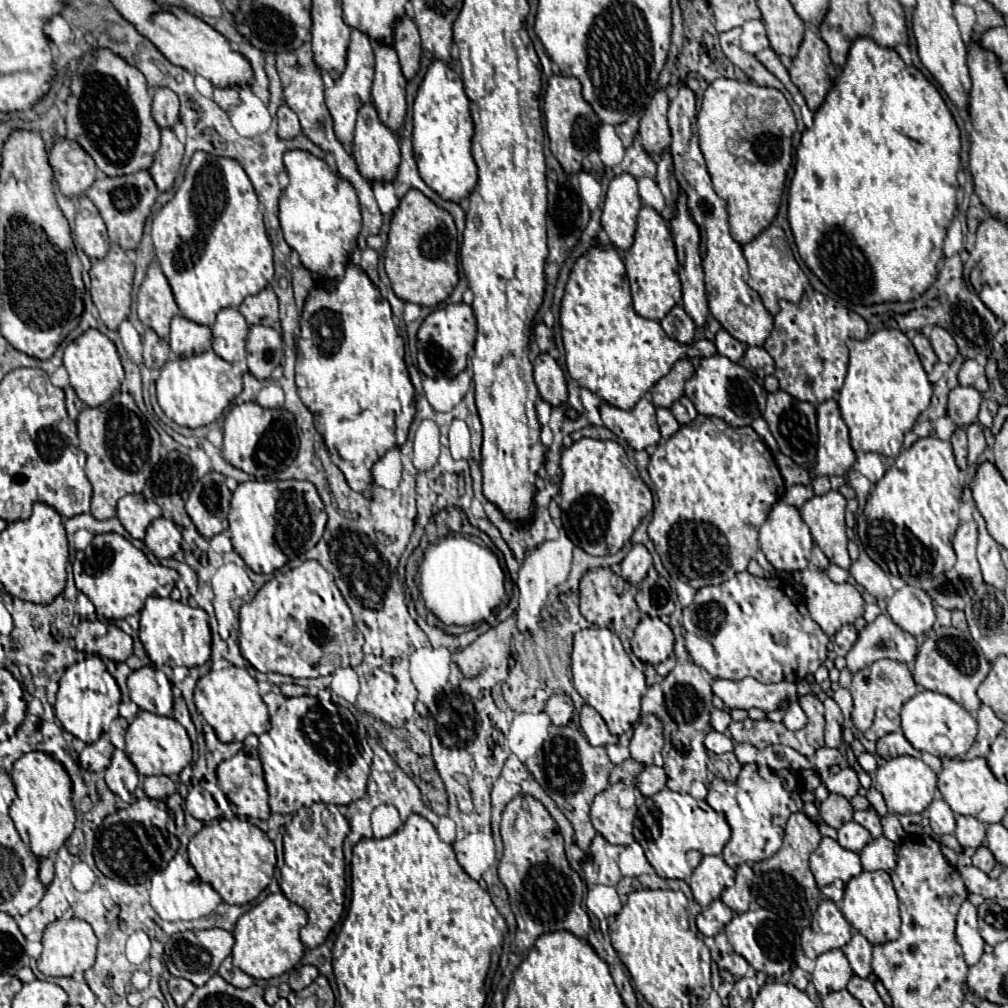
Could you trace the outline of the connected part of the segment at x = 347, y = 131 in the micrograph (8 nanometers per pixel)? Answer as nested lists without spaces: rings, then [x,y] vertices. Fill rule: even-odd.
[[[352,31],[350,45],[348,45],[348,57],[346,57],[346,71],[342,73],[340,79],[332,83],[332,87],[326,87],[326,107],[330,111],[332,123],[334,123],[334,135],[340,143],[352,143],[354,135],[354,125],[356,125],[356,115],[358,115],[358,105],[366,105],[372,101],[372,77],[374,77],[374,51],[370,39],[360,33]]]

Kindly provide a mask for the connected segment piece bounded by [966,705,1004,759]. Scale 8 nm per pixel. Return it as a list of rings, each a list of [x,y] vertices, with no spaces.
[[[982,705],[978,709],[978,735],[976,735],[976,743],[972,747],[972,751],[966,753],[966,759],[972,757],[986,757],[990,743],[998,737],[998,733],[1004,729],[1004,721],[1000,721],[994,711],[988,705]]]

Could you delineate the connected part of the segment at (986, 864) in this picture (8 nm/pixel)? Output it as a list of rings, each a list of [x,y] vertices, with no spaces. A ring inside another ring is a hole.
[[[980,847],[974,855],[972,855],[972,865],[978,867],[984,873],[990,873],[990,869],[994,867],[994,855],[990,853],[988,847]]]

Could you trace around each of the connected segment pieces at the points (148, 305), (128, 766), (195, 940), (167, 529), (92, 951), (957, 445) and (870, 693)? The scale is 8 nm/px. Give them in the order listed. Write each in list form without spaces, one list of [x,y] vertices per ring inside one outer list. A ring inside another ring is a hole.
[[[154,261],[138,291],[138,317],[144,325],[154,329],[160,339],[168,339],[170,321],[176,315],[180,315],[180,309],[172,297],[172,289],[160,265]]]
[[[120,749],[114,751],[112,755],[112,763],[106,769],[106,783],[110,787],[112,793],[122,795],[122,793],[134,793],[136,785],[138,785],[138,771],[132,765],[132,761],[128,759],[128,755]]]
[[[204,929],[204,931],[184,931],[184,933],[174,933],[166,945],[164,953],[170,955],[174,965],[180,971],[180,977],[192,981],[196,987],[204,985],[212,975],[216,975],[220,963],[232,953],[232,933],[226,929]]]
[[[160,517],[148,527],[144,543],[158,559],[164,559],[164,557],[172,557],[174,553],[180,551],[182,535],[172,521]]]
[[[68,919],[68,921],[54,921],[44,931],[44,953],[38,959],[38,969],[46,977],[70,977],[74,971],[84,973],[94,965],[96,959],[96,935],[92,927],[82,919]]]
[[[958,429],[952,439],[952,449],[954,449],[954,457],[956,457],[956,465],[960,469],[966,469],[966,431],[964,429]]]
[[[880,659],[872,663],[870,667],[854,673],[850,693],[854,699],[852,723],[856,725],[856,729],[864,733],[866,739],[878,741],[880,737],[892,731],[900,731],[900,709],[910,697],[916,695],[916,683],[906,663],[892,661],[892,659]]]

